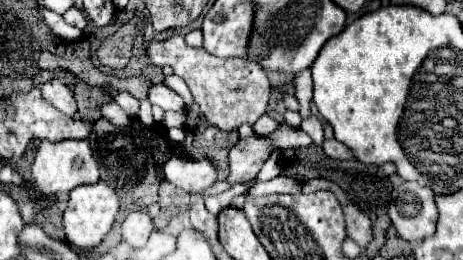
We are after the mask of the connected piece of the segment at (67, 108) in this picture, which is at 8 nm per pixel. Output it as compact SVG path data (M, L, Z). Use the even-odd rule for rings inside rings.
M48 80L48 82L40 84L40 92L42 92L42 96L44 96L46 102L50 102L54 108L58 108L60 112L64 112L66 116L74 116L76 114L74 94L60 80Z

